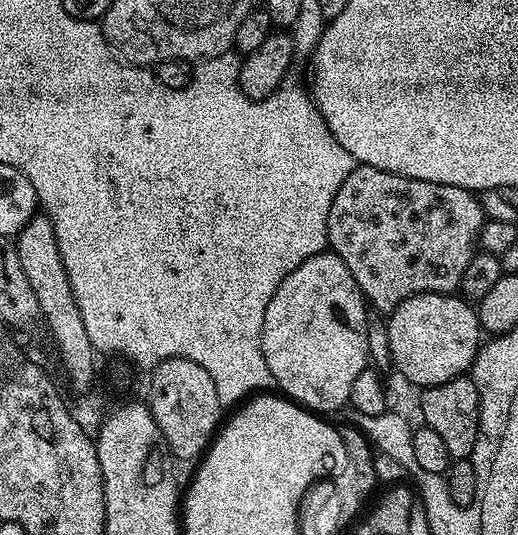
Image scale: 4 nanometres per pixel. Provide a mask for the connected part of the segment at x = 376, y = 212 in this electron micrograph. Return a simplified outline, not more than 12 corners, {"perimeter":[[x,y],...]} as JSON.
{"perimeter":[[357,164],[328,249],[385,315],[455,294],[486,216],[471,189]]}

